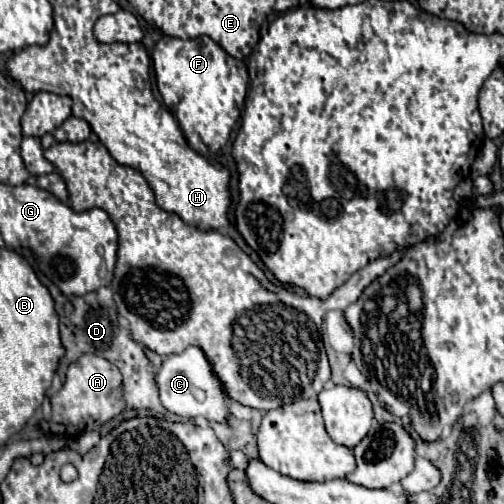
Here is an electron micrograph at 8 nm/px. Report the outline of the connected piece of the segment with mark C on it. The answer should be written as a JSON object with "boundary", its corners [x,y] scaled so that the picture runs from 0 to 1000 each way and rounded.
{"boundary":[[[375,687],[363,702],[327,706],[319,734],[308,742],[308,758],[315,770],[319,802],[351,825],[367,829],[403,825],[427,837],[446,837],[446,829],[454,825],[450,817],[454,790],[442,782],[442,766],[427,758],[427,742],[419,742],[419,722],[411,718],[411,710],[403,710],[403,694],[395,694],[391,687]]]}

